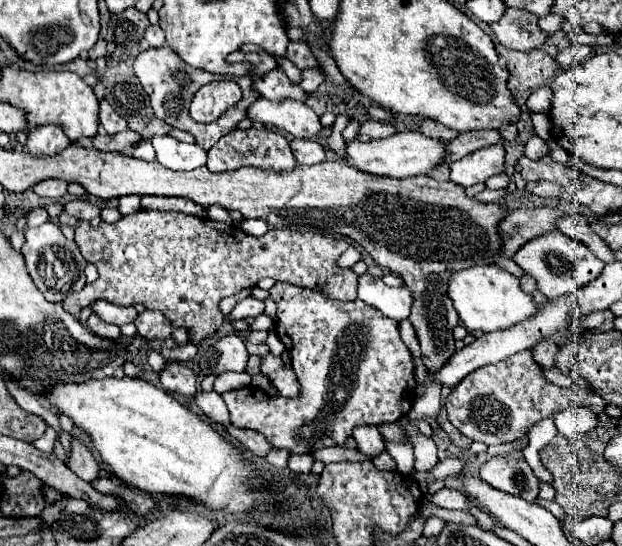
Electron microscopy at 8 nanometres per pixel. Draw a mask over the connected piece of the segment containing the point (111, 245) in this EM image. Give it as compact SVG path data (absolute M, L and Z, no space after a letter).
M137 211L121 217L117 223L101 223L99 229L93 229L89 221L81 221L75 229L75 241L87 259L99 271L95 283L85 285L79 293L65 297L63 307L79 317L81 309L91 305L97 299L111 301L115 305L143 305L151 311L161 311L175 327L187 327L191 341L199 343L201 339L215 333L223 323L223 313L219 311L219 301L223 297L235 295L241 289L253 287L259 279L271 277L275 281L287 281L291 285L301 285L309 289L321 289L333 299L353 301L357 299L357 275L351 269L341 269L335 261L349 247L345 239L333 239L319 233L295 231L295 229L269 229L263 237L237 237L237 231L223 231L221 223L209 221L195 215L175 213L175 211Z

